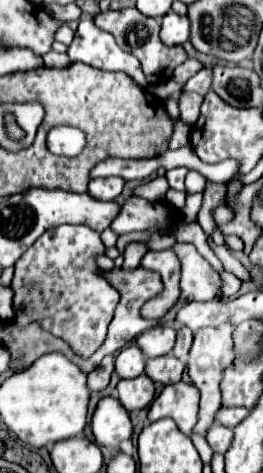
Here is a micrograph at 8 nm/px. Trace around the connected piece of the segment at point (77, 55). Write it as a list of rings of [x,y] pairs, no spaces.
[[[93,19],[79,21],[79,29],[75,31],[75,39],[67,49],[67,55],[71,61],[81,61],[103,71],[123,71],[143,89],[149,85],[137,57],[125,53],[115,43],[115,37],[101,31]]]

